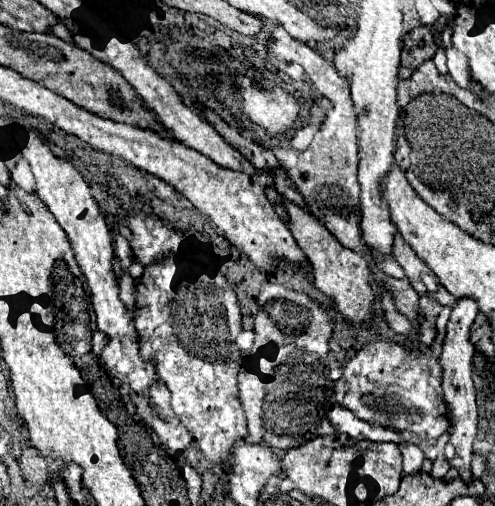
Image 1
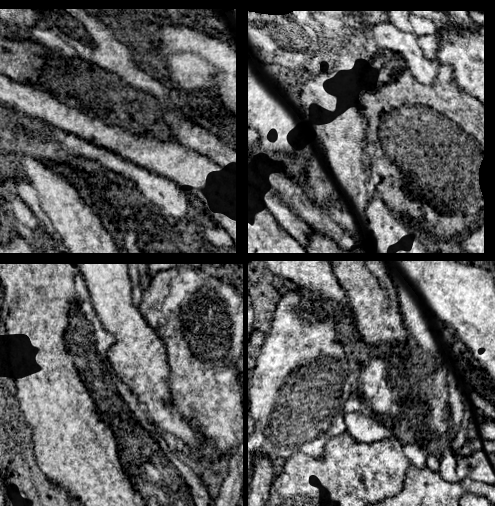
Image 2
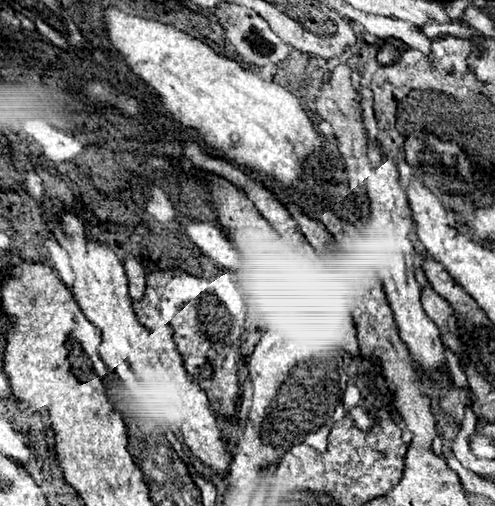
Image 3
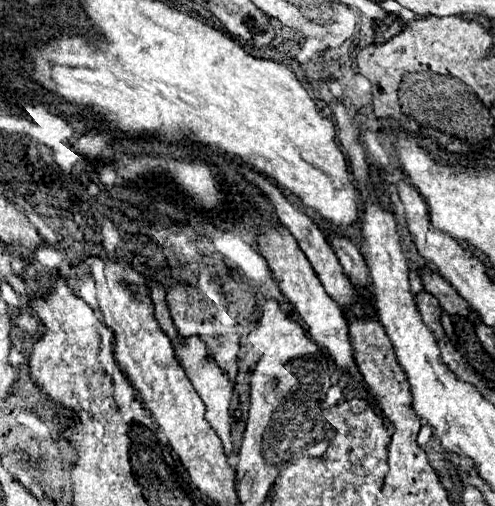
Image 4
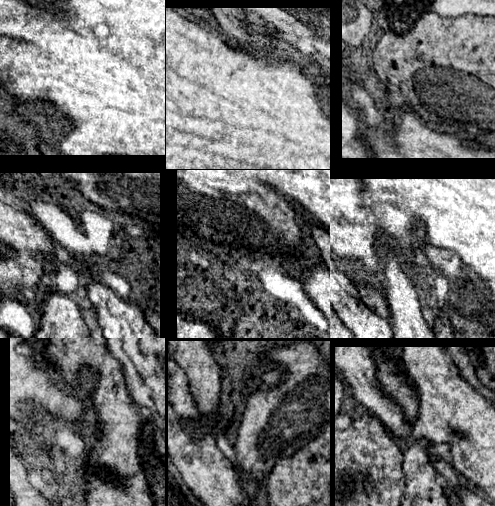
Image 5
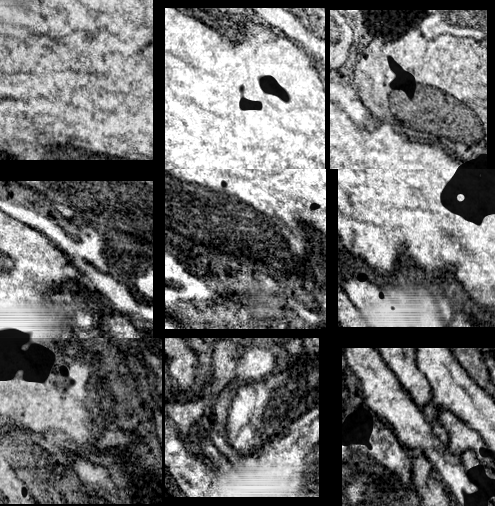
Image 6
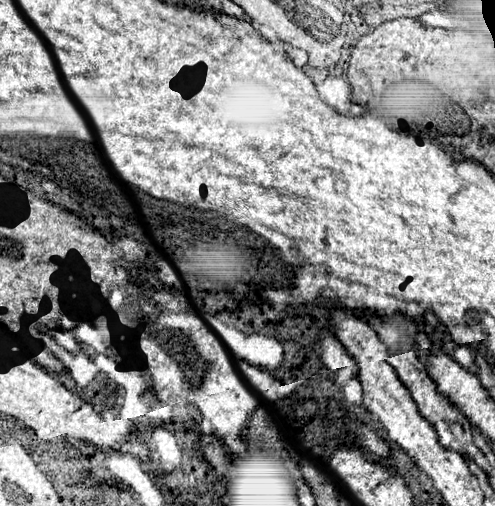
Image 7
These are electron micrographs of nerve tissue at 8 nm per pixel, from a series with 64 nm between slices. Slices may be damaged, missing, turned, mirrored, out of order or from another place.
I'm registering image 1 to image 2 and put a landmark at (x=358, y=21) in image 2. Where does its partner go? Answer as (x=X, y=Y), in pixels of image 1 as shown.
(x=385, y=2)

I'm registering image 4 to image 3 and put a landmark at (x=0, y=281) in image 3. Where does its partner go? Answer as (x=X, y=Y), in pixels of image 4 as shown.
(x=16, y=285)

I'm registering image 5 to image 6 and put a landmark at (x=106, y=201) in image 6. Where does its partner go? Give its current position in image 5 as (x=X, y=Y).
(x=113, y=193)

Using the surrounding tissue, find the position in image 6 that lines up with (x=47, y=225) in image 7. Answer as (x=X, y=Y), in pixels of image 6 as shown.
(x=34, y=244)

